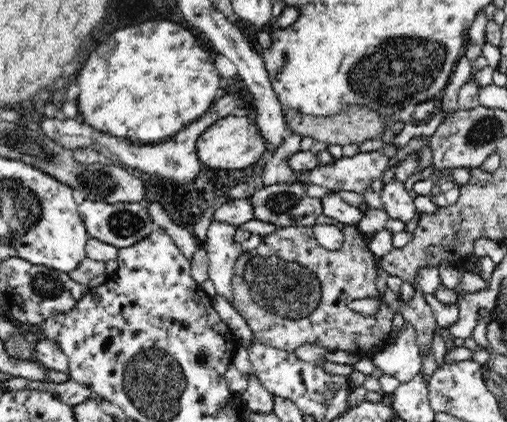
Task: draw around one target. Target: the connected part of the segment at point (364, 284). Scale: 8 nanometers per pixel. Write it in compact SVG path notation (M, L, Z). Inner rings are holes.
M324 214L314 218L314 224L337 226L344 235L344 242L338 250L326 250L318 244L313 226L290 226L277 228L262 238L256 249L244 250L236 259L233 274L233 306L252 329L253 336L262 343L286 352L292 352L303 344L318 344L328 351L345 350L360 356L372 358L389 343L389 333L394 318L394 306L387 307L384 300L376 313L355 311L349 304L354 300L378 298L376 286L378 270L373 252L368 248L365 235L356 225L346 225Z

